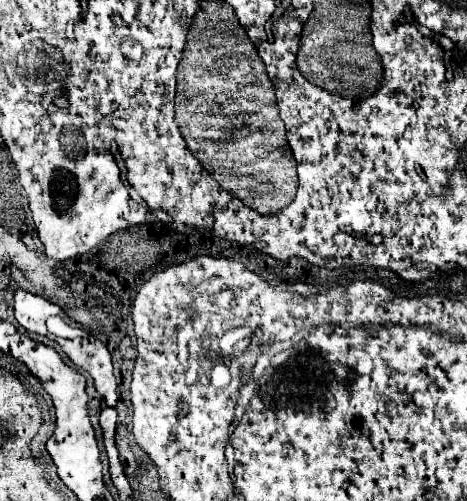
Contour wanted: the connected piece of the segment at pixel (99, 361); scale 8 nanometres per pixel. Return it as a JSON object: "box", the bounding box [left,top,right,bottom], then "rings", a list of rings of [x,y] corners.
{"box":[55,338,119,406],"rings":[[[55,338],[63,352],[71,358],[71,362],[83,370],[87,370],[91,374],[91,378],[95,380],[95,388],[97,392],[105,398],[107,406],[115,406],[119,400],[119,392],[117,392],[117,380],[113,374],[113,362],[111,362],[111,354],[105,348],[105,344],[101,344],[99,340],[61,340]]]}

